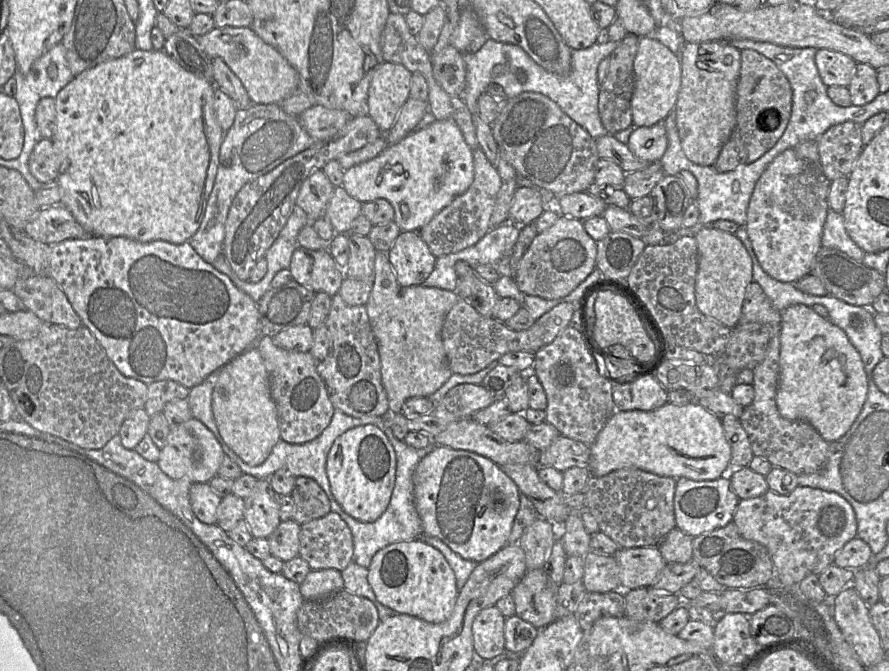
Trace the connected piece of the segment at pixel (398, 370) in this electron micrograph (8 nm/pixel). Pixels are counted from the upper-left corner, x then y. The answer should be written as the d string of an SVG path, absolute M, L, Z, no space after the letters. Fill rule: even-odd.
M376 252L374 284L366 309L378 346L382 384L388 398L389 413L402 413L402 406L409 398L430 397L452 376L443 347L442 327L447 313L458 299L455 291L424 285L402 286L396 278L387 252Z

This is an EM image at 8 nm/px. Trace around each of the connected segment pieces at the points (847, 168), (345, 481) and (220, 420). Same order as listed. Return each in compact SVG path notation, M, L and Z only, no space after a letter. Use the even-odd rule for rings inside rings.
M854 121L833 125L817 140L817 146L827 179L848 177L864 147L862 125Z
M373 423L347 430L335 439L327 457L330 490L341 508L361 522L374 522L386 510L396 480L396 454L382 428Z
M257 348L240 353L218 370L212 392L213 416L224 442L248 465L262 464L280 440L268 373Z

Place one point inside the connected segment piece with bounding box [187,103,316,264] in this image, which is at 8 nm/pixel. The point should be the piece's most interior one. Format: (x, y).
(262, 137)

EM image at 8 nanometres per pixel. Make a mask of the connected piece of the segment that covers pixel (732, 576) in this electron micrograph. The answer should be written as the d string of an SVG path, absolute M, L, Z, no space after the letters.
M732 521L722 528L693 538L692 559L726 589L764 587L774 573L767 549L741 537Z

